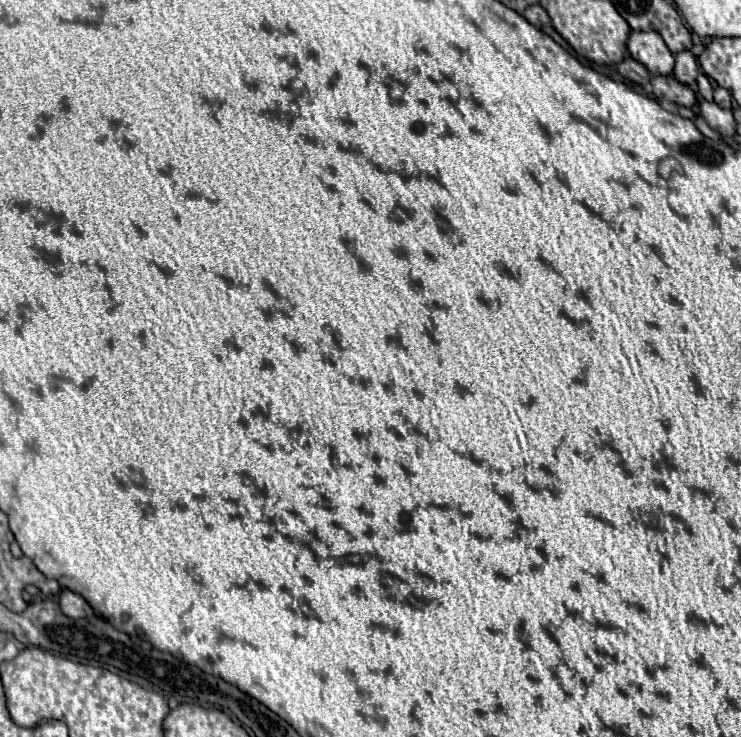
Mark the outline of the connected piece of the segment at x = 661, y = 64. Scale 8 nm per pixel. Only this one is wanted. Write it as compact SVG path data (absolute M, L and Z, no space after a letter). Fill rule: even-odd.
M630 31L626 43L630 55L640 61L652 75L670 75L674 69L674 55L656 31Z

